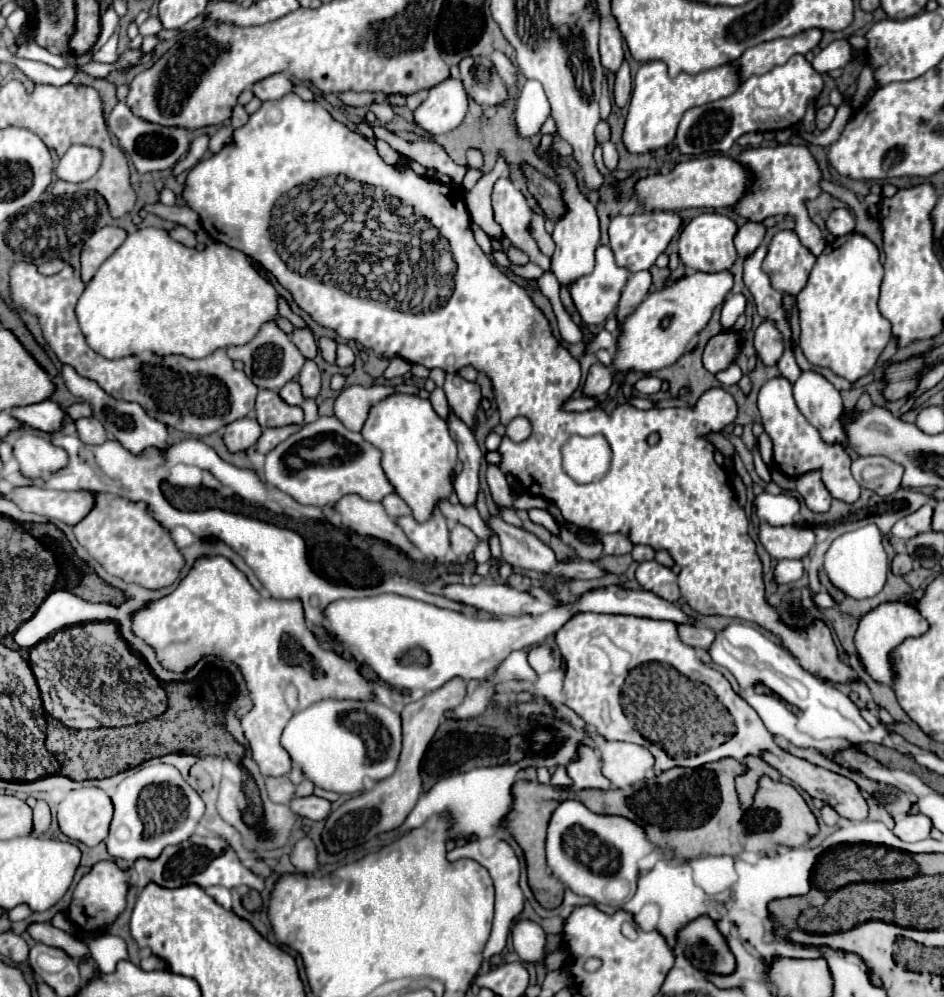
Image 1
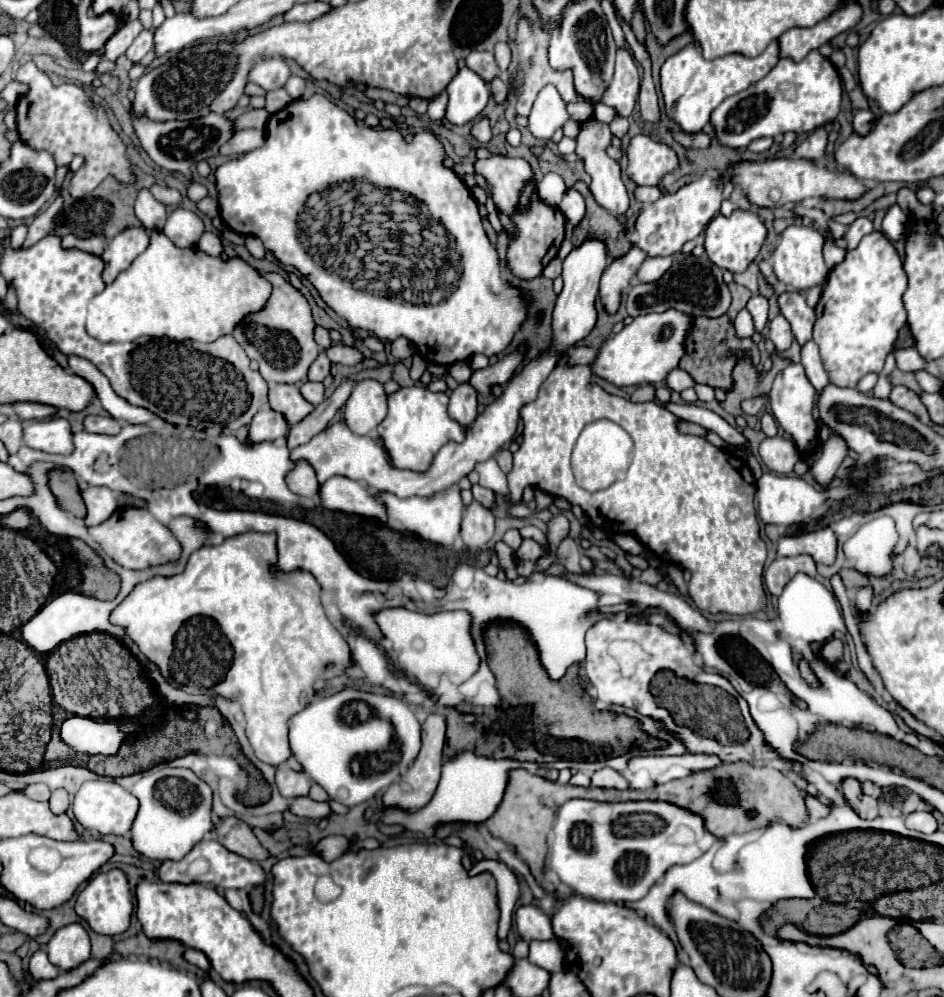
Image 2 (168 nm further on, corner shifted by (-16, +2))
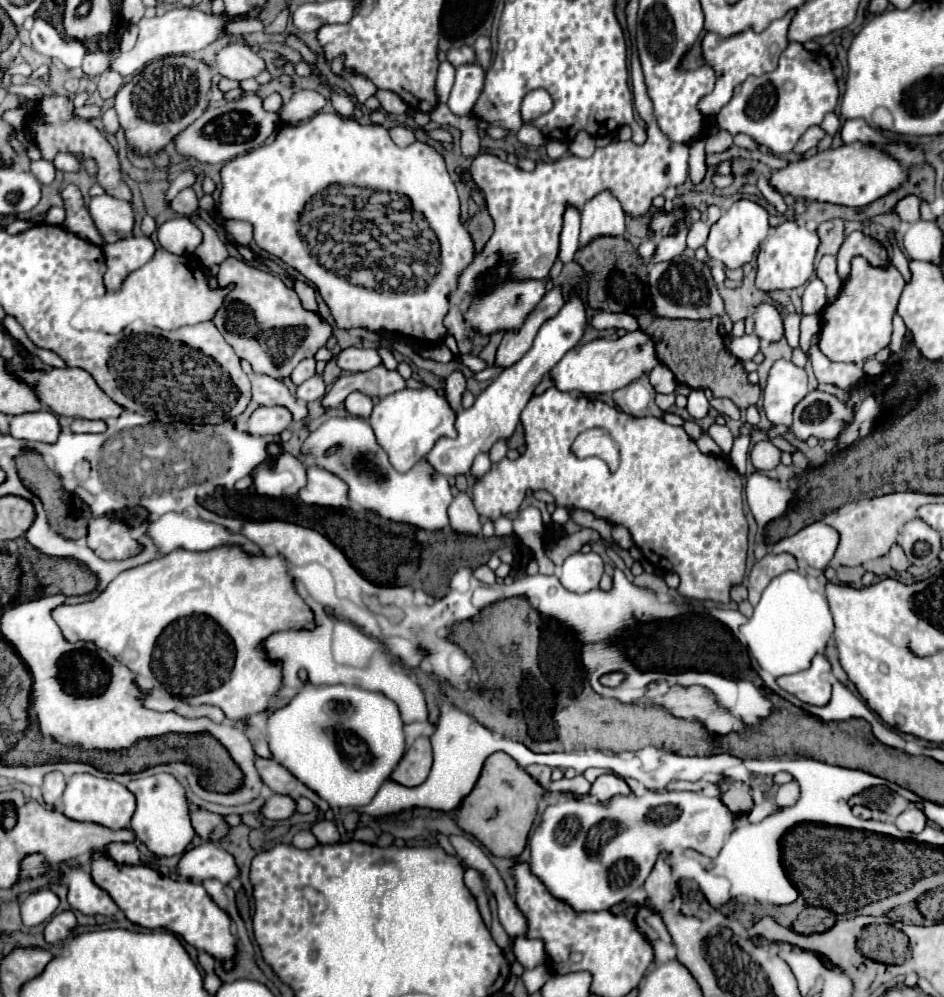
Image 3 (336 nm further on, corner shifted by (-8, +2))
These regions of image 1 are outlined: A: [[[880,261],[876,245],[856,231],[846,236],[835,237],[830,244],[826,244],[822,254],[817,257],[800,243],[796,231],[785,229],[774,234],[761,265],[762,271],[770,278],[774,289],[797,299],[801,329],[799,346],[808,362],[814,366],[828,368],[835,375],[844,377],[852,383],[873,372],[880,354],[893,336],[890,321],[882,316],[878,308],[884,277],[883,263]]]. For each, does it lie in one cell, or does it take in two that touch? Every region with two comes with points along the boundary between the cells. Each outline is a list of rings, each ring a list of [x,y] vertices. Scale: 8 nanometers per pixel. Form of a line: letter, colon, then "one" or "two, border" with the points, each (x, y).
A: two, border (817, 257), (809, 271), (806, 283), (796, 297)

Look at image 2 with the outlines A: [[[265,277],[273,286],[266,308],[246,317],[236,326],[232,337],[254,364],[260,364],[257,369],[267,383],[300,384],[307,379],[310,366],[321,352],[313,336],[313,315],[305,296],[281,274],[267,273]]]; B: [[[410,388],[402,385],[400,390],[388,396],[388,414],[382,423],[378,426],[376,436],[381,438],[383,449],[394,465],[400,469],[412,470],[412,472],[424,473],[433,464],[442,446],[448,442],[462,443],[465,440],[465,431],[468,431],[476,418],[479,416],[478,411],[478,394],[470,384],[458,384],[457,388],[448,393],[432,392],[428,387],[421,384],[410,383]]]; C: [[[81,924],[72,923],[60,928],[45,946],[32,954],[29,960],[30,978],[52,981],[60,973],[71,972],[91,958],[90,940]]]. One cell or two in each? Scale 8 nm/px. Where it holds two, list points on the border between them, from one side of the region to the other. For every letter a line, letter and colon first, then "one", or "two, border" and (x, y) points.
A: one
B: two, border (448, 393), (448, 414), (464, 431)
C: two, border (45, 949), (48, 958), (61, 972)

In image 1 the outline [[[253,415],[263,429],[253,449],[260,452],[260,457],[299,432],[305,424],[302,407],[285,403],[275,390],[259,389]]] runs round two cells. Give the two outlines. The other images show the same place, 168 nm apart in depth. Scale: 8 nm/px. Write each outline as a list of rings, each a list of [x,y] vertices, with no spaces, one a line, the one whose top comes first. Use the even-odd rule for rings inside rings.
[[[259,389],[253,415],[262,429],[305,424],[302,407],[285,403],[275,390]]]
[[[289,424],[288,426],[283,426],[279,428],[274,427],[264,427],[262,431],[262,436],[257,440],[254,451],[260,452],[260,457],[265,454],[269,454],[271,450],[276,448],[278,444],[287,440],[289,436],[292,436],[295,432],[299,432],[302,428],[300,424]]]

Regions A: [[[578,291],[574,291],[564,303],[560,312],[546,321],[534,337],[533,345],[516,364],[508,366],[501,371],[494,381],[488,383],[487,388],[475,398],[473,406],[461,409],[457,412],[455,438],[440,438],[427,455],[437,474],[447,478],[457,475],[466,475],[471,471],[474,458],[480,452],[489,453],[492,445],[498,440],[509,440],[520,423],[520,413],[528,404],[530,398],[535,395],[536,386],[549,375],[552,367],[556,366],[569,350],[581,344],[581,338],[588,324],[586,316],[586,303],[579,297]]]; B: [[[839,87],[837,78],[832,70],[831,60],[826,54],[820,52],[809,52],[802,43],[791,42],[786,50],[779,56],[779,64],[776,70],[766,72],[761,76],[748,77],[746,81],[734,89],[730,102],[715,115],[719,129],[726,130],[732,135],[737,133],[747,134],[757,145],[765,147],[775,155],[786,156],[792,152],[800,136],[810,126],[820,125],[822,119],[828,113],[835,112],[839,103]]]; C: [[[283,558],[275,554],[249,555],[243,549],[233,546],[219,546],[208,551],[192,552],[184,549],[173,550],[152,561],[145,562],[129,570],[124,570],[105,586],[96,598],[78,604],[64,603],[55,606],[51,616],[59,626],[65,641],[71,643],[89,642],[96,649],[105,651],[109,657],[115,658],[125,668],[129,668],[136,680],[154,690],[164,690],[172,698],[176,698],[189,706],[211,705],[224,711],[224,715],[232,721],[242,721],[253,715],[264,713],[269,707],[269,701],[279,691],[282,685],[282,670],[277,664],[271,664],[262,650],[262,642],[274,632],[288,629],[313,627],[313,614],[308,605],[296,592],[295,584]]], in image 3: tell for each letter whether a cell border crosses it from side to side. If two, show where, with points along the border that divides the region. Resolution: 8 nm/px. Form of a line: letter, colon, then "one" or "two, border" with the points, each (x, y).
A: one
B: one
C: one

